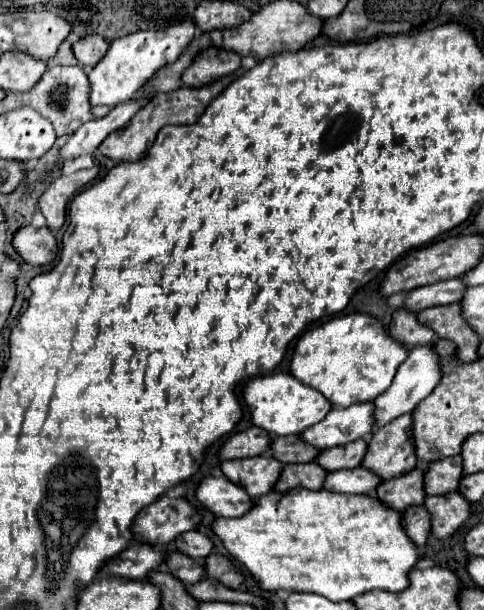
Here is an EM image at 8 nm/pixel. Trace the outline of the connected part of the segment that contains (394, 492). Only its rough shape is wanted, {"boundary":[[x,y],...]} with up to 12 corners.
{"boundary":[[424,472],[384,480],[376,498],[392,510],[424,502]]}

